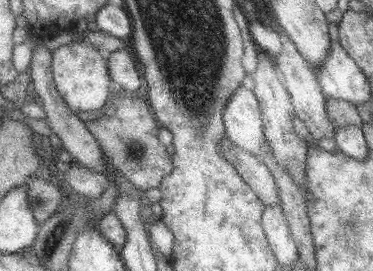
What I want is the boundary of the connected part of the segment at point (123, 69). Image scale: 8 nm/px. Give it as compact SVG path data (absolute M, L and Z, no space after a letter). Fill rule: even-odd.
M128 48L115 50L107 54L106 59L110 78L117 88L128 93L140 86L138 60L132 58Z

